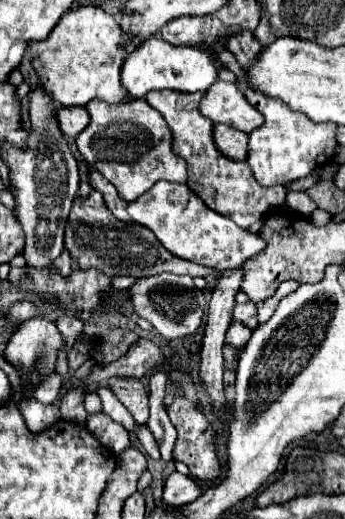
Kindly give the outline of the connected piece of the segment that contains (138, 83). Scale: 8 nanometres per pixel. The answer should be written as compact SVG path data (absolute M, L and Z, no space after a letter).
M160 36L148 38L140 42L134 52L126 56L122 68L122 84L130 92L132 98L144 98L152 90L178 90L178 92L198 92L208 90L218 80L220 60L212 58L206 52L186 48L186 46L170 46L162 42Z

